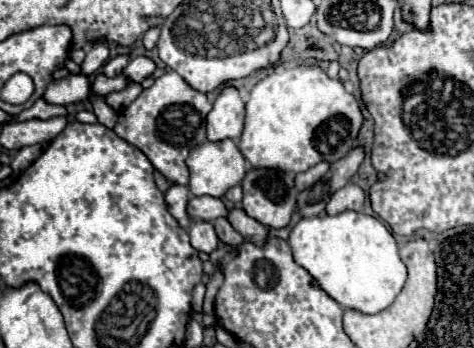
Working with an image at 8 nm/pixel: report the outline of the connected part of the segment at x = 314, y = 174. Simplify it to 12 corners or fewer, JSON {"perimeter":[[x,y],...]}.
{"perimeter":[[327,163],[297,173],[297,191],[313,187],[327,173]]}

